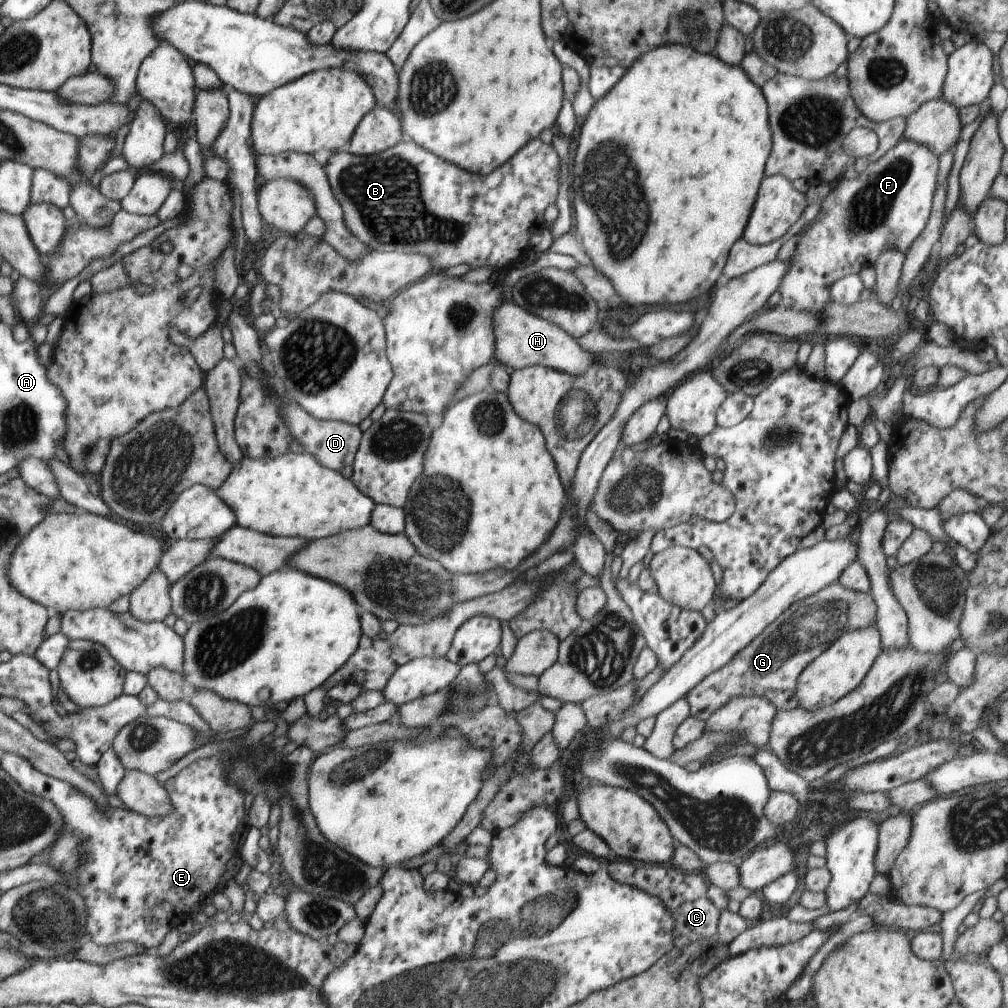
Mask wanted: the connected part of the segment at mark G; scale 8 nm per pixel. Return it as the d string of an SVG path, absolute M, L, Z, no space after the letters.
M836 582L794 602L726 666L708 674L688 692L686 699L690 715L698 720L708 720L718 708L726 706L736 696L766 698L778 711L795 709L799 706L796 683L802 670L842 634L850 630L864 630L866 626L876 626L876 603L872 593L857 593Z

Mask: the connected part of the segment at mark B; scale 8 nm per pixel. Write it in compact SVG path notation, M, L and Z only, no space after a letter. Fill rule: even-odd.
M405 138L396 146L370 156L356 156L344 151L332 151L323 156L323 167L332 194L342 207L346 228L370 251L400 250L424 254L430 258L435 272L458 264L466 264L472 269L486 266L491 272L511 269L513 263L531 250L532 234L538 234L546 227L544 212L555 204L558 196L559 162L554 147L539 138L528 142L508 162L487 175L468 172L426 150L412 138Z

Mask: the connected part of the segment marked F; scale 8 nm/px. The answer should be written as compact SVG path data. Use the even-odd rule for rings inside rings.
M902 138L894 148L888 150L880 160L871 162L867 166L867 169L857 175L856 178L841 179L839 183L833 184L832 192L830 191L828 193L826 198L824 198L824 202L822 202L822 206L820 206L820 212L817 214L818 218L816 218L816 220L810 224L810 228L805 230L804 234L801 234L800 238L796 240L795 253L792 255L792 262L790 262L792 268L788 268L786 276L782 278L782 282L780 282L780 286L778 287L778 292L780 292L782 296L780 306L796 312L818 313L820 310L824 310L832 301L832 298L830 298L830 286L832 286L836 280L840 280L840 278L844 278L844 276L849 274L859 274L863 268L872 266L872 264L876 262L877 256L884 252L884 250L894 250L894 248L896 248L896 250L907 254L911 248L911 244L924 230L924 226L926 226L926 222L928 222L928 218L930 218L932 198L934 198L934 192L937 188L936 178L938 175L938 163L939 157L936 156L934 152L930 152L928 146L918 144L918 142L914 142L914 140Z

